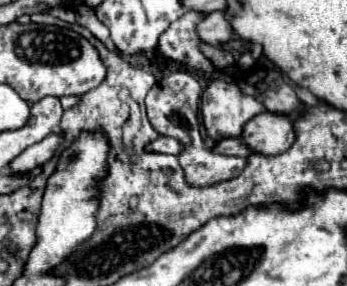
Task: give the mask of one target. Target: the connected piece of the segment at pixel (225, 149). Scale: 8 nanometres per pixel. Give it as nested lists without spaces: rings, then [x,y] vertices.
[[[227,138],[227,140],[217,142],[213,152],[217,152],[217,154],[229,154],[229,156],[243,156],[243,158],[249,158],[253,154],[251,148],[247,144],[243,144],[241,140],[237,140],[237,138]]]

